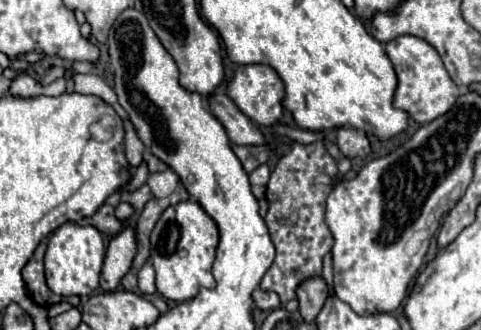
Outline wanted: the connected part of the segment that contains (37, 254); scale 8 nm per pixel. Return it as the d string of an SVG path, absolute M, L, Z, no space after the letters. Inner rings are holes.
M44 239L38 245L38 249L34 251L34 255L28 261L28 265L22 269L22 277L26 281L28 295L40 307L50 307L50 305L60 303L64 299L64 297L52 293L48 289L48 285L46 285L46 279L44 279L44 253L46 253L46 247L48 247L48 241Z

